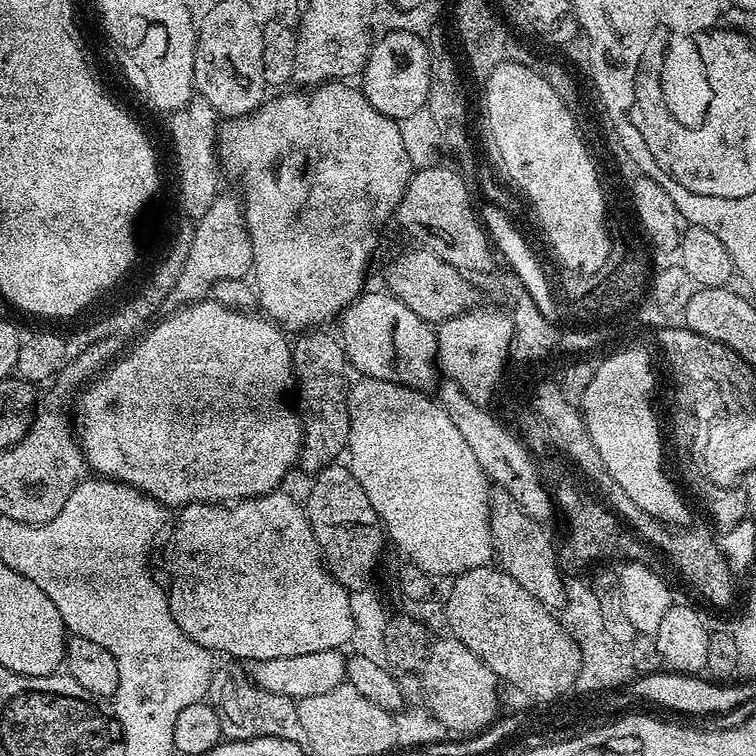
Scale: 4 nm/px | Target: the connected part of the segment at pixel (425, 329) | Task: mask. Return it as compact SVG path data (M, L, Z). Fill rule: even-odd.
M387 290L365 291L350 307L340 313L339 324L338 339L344 345L344 359L353 369L356 367L360 371L361 377L369 376L378 378L382 382L394 382L407 388L421 390L432 390L437 387L437 329L427 320L418 318L418 314L414 314L414 310L410 310L410 306L406 306L391 292Z

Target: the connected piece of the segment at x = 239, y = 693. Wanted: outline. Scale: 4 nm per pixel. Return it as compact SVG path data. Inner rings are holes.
M240 662L229 663L225 672L217 671L214 676L214 696L222 717L224 736L229 740L246 738L286 738L286 742L306 745L306 730L298 719L297 701L289 696L262 690L244 673L245 665Z

